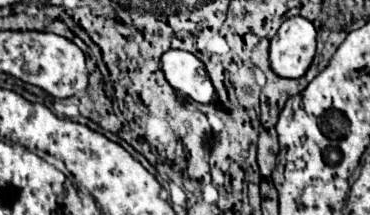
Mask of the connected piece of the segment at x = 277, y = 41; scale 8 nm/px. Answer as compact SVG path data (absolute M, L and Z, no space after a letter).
M292 17L282 23L270 41L270 67L282 79L300 79L306 75L314 53L314 25L304 17Z

